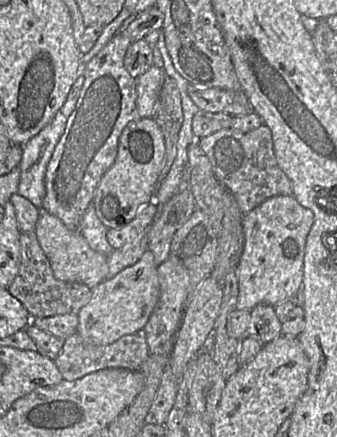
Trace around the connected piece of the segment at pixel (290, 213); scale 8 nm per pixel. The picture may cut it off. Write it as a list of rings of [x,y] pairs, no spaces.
[[[292,194],[270,197],[244,214],[243,250],[236,267],[236,309],[251,310],[259,304],[275,306],[295,298],[301,290],[306,238],[313,222],[313,212],[299,204]]]

